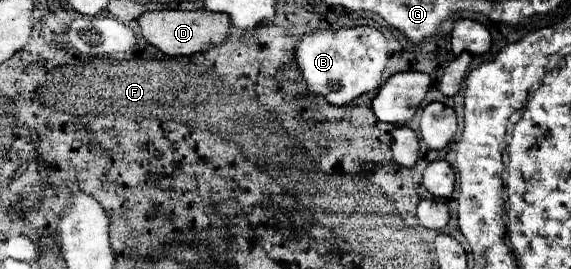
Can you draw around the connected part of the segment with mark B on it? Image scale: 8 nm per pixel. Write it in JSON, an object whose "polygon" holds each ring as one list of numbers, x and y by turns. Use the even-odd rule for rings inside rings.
{"polygon":[[352,27,338,31,314,31,296,47,296,63,316,95,324,95,332,105,346,105,352,99,382,85,382,69,388,61,384,35,374,27]]}

